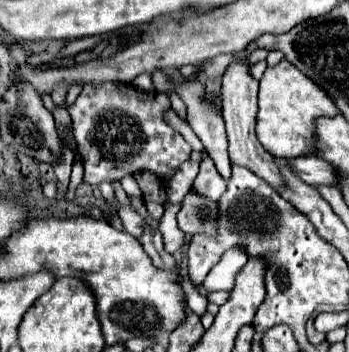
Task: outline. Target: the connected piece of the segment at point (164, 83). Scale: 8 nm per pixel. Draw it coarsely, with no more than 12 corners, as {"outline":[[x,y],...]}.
{"outline":[[156,71],[152,81],[156,91],[175,91],[163,71]]}

